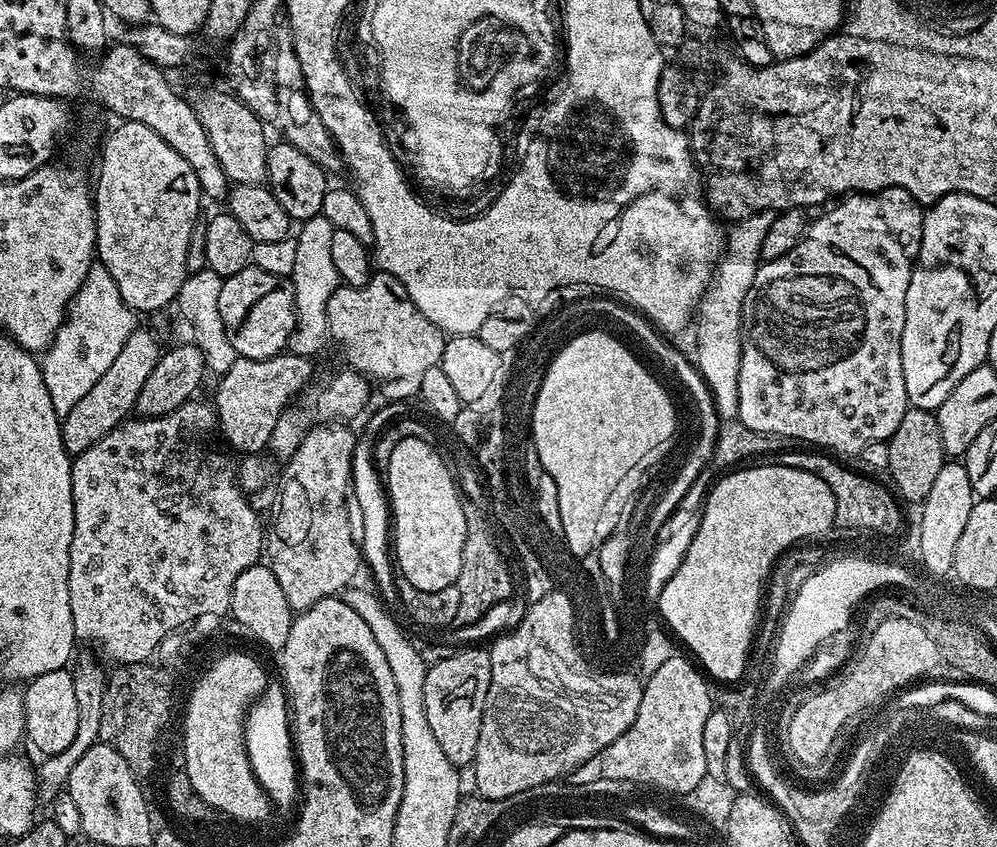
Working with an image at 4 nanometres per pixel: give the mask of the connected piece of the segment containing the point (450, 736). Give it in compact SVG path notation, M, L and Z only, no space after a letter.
M464 646L453 657L445 658L437 665L429 667L426 674L426 718L430 721L430 730L438 741L446 758L457 766L471 765L478 750L478 733L482 730L482 714L486 706L486 694L490 690L491 655L480 646Z

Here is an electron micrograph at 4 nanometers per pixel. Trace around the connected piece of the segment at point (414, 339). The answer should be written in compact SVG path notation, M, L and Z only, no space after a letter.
M373 274L366 282L366 286L358 286L357 288L349 288L347 286L339 286L330 296L328 306L328 330L333 341L340 340L340 344L344 347L344 356L349 360L348 364L353 372L358 372L364 376L373 385L380 384L380 392L388 402L408 402L411 396L415 397L418 390L422 386L422 377L425 376L426 370L437 367L442 358L442 350L446 339L445 333L440 331L438 326L434 326L434 322L430 322L426 318L426 314L422 314L422 310L418 310L418 306L414 306L414 302L410 298L410 294L406 294L406 290L402 286L402 282L398 282L398 278L386 276L383 274Z

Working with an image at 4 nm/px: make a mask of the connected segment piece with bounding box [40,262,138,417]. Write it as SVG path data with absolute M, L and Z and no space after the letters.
M93 262L78 294L74 294L64 313L64 321L54 334L52 344L42 356L40 372L57 414L64 417L74 410L75 404L93 388L98 378L106 374L114 357L122 351L126 338L130 338L137 326L137 313L129 308L122 294L118 294L118 286L114 286L110 270L106 270L102 263Z

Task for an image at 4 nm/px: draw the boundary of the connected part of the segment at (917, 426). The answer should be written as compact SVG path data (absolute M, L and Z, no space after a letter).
M909 407L908 412L902 414L902 422L898 422L898 430L894 430L894 434L887 441L890 462L886 472L887 475L892 475L891 487L898 493L901 501L909 500L916 504L915 506L923 505L926 494L930 494L934 482L938 479L938 470L942 470L946 463L935 411Z

